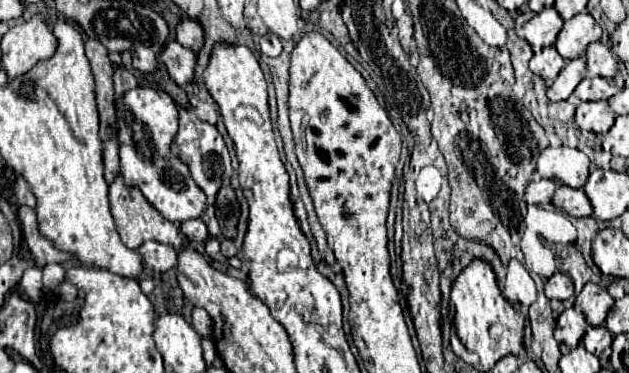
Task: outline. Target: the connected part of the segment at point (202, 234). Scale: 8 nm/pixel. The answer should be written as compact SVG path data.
M190 219L180 225L180 231L186 235L190 243L204 243L208 239L208 229L202 219Z

